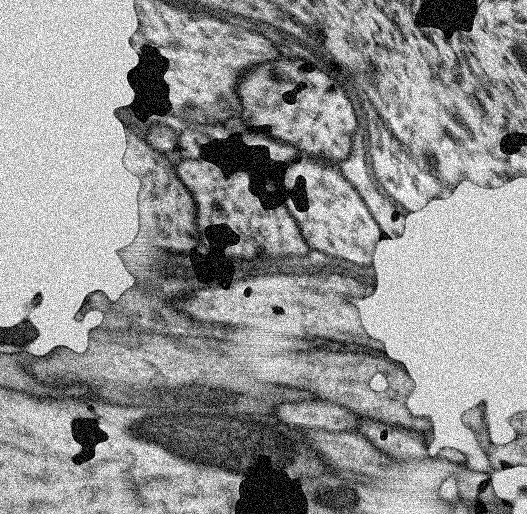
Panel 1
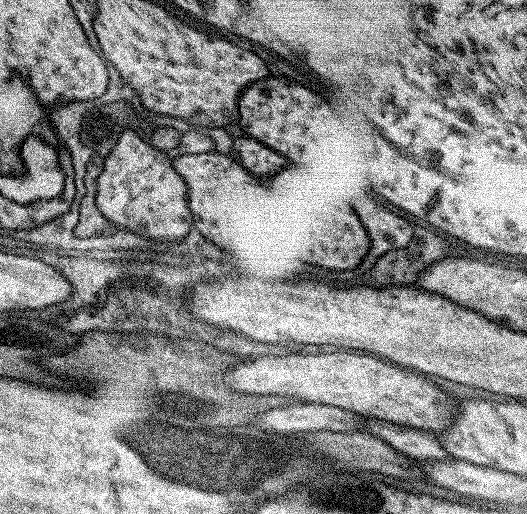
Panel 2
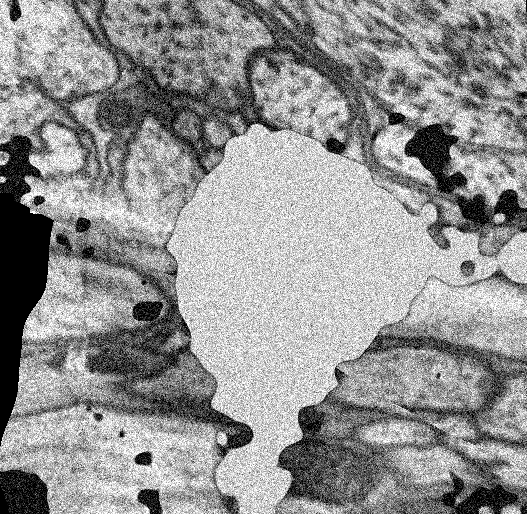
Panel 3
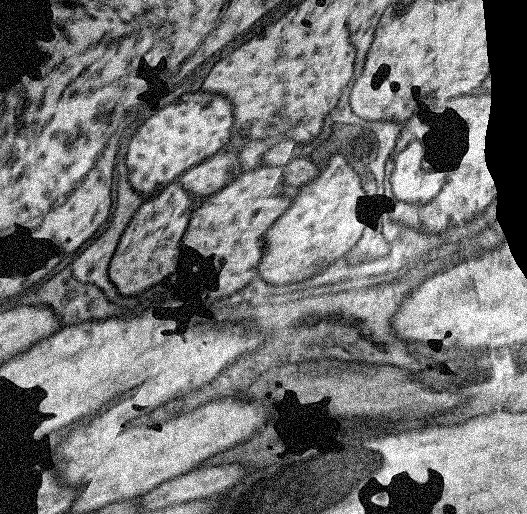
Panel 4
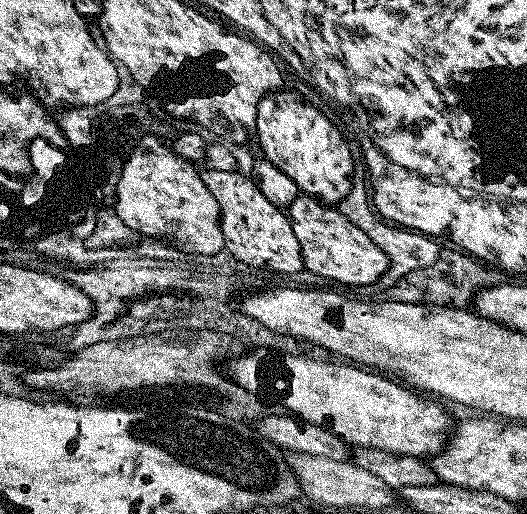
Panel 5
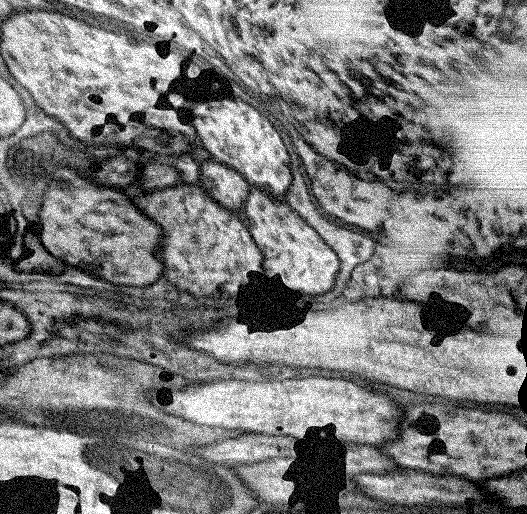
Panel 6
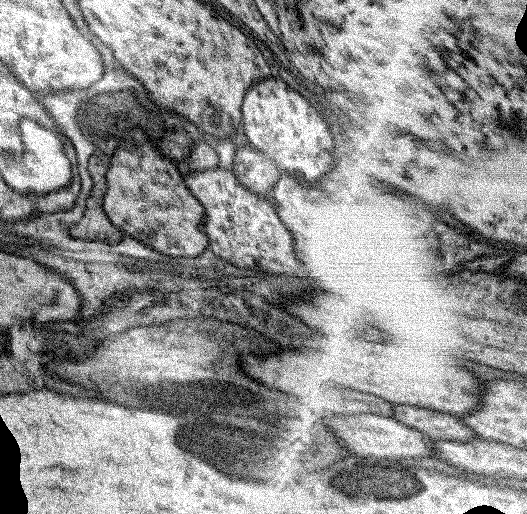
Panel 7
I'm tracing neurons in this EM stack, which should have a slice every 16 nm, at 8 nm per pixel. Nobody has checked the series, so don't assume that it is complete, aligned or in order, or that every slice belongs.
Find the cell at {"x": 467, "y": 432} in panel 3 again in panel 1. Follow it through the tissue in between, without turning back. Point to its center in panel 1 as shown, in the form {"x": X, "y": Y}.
{"x": 402, "y": 444}

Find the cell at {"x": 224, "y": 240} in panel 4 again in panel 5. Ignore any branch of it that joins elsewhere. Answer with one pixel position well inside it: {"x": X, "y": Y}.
{"x": 257, "y": 233}

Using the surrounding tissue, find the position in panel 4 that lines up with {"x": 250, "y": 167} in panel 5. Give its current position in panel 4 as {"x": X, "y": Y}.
{"x": 245, "y": 160}

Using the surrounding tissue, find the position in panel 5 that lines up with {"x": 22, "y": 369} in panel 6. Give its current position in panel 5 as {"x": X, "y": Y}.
{"x": 79, "y": 353}

